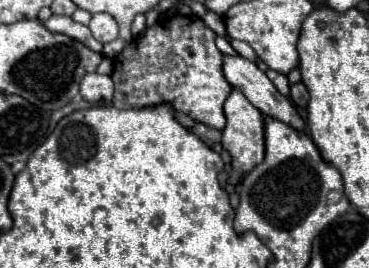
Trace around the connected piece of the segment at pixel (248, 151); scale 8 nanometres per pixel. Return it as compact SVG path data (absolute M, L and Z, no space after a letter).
M233 90L225 102L227 126L223 130L223 148L231 154L231 164L235 176L243 176L251 172L265 158L265 130L263 130L263 114L243 96L241 90Z

